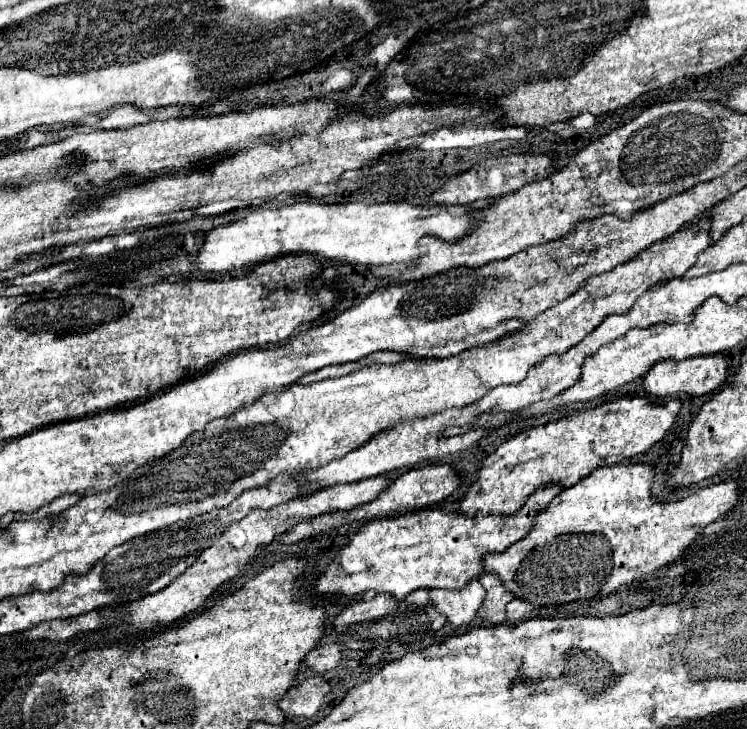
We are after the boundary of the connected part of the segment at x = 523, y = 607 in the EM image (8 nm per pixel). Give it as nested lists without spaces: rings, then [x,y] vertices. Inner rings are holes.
[[[512,600],[510,604],[508,604],[508,622],[510,624],[516,624],[516,622],[520,622],[520,620],[524,620],[524,618],[528,618],[528,614],[532,612],[532,604],[528,604],[528,602],[524,602],[524,600]]]

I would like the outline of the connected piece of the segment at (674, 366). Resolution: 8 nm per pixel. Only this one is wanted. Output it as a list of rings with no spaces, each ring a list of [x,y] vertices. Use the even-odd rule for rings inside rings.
[[[724,354],[716,356],[692,356],[688,360],[662,360],[654,364],[648,374],[644,376],[644,390],[652,396],[664,398],[664,396],[680,396],[680,394],[690,394],[690,396],[702,396],[706,392],[714,392],[728,376],[730,364]]]

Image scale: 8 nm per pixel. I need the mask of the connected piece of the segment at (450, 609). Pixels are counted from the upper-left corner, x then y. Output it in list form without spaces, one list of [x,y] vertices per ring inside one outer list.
[[[472,580],[462,590],[430,590],[430,598],[440,614],[444,614],[450,624],[464,626],[470,624],[484,602],[484,588],[478,580]]]

